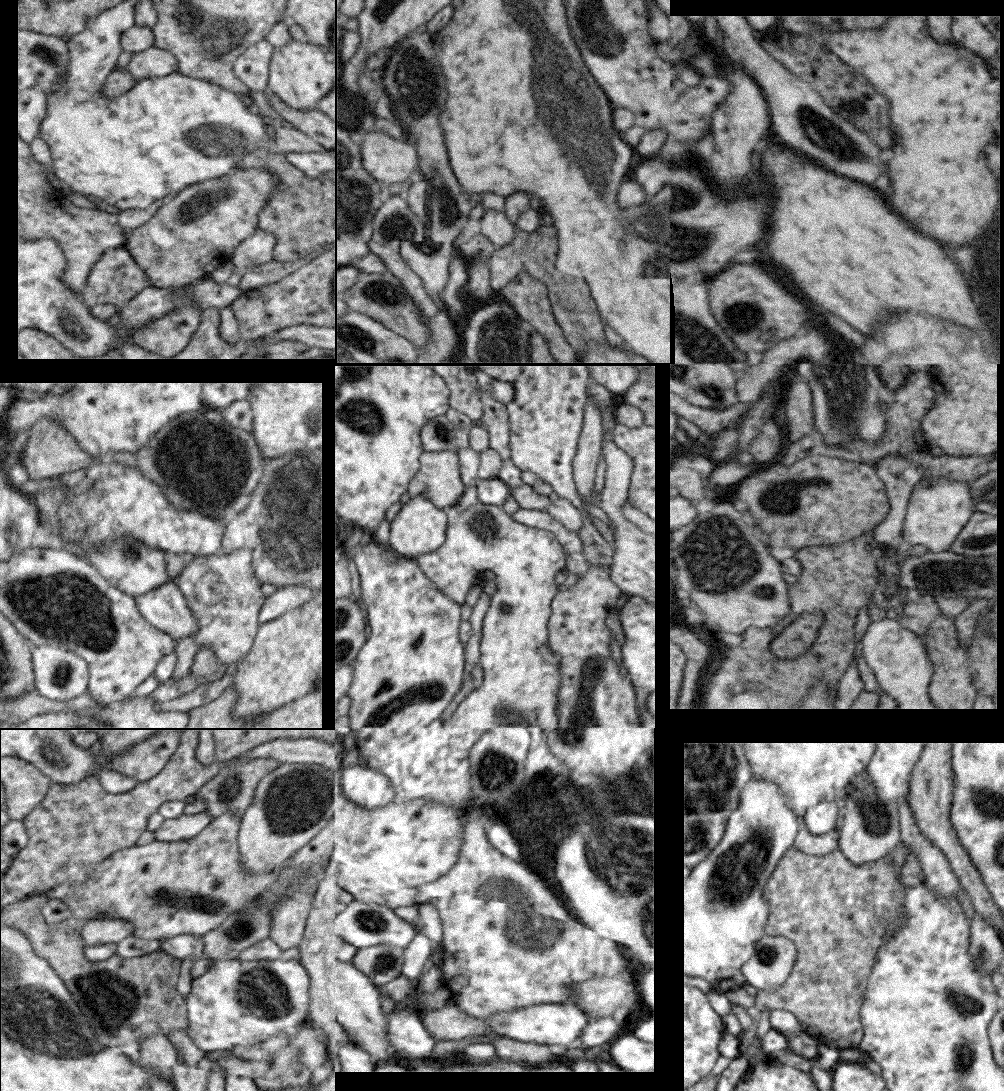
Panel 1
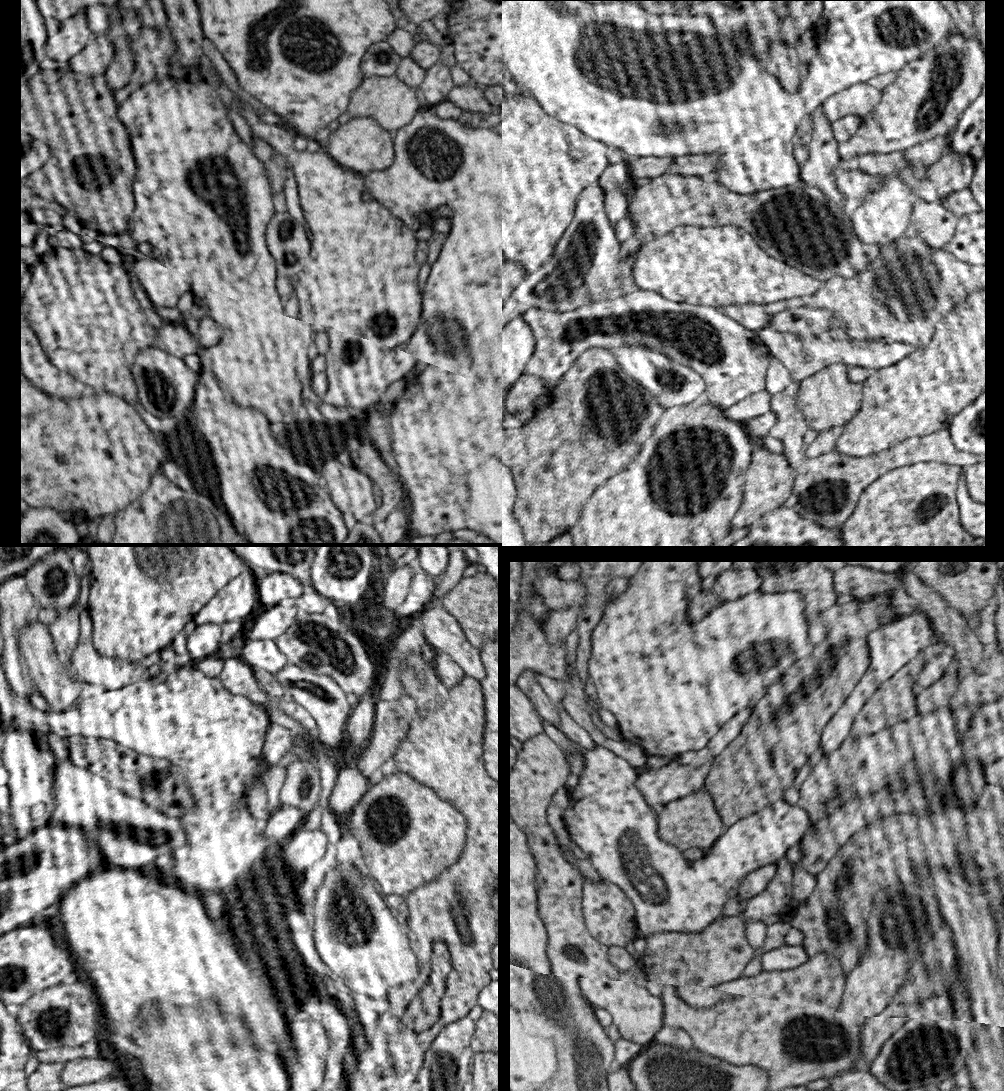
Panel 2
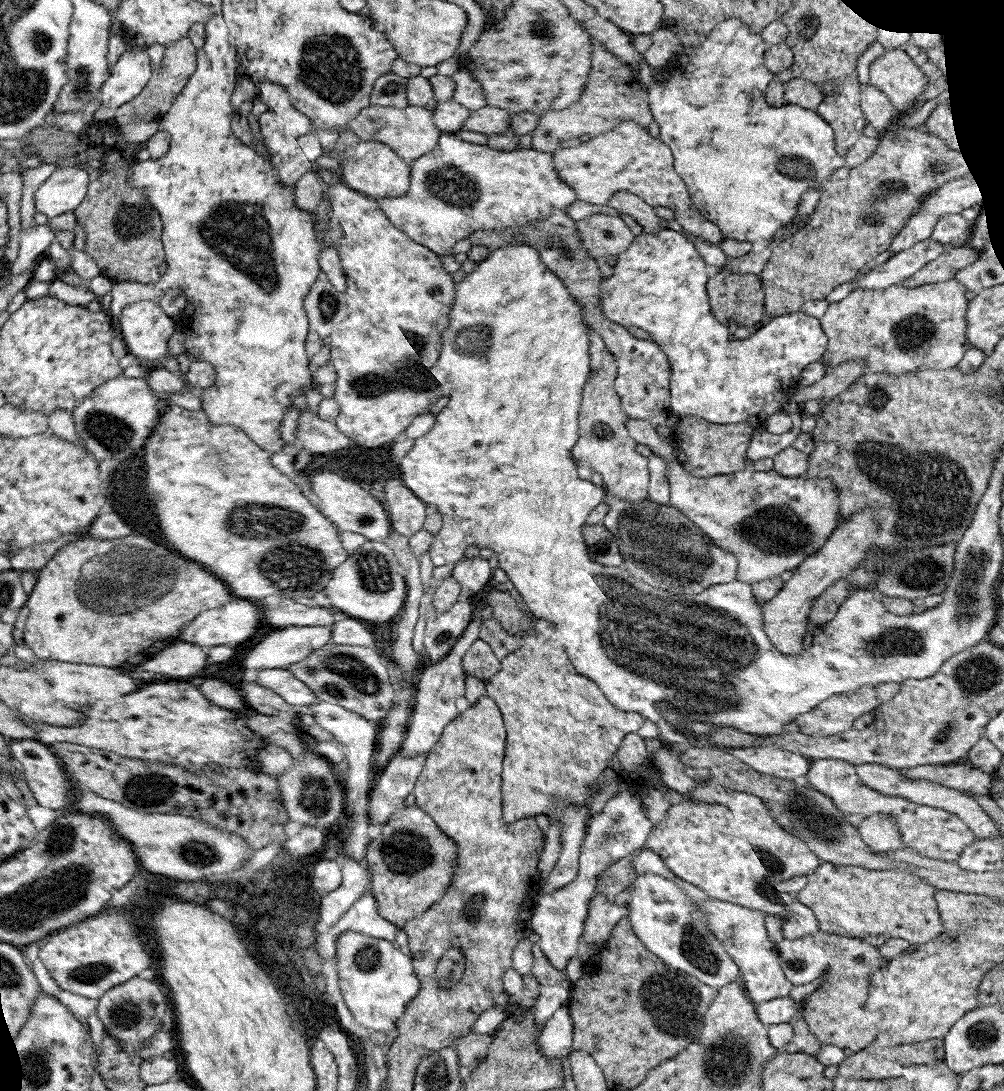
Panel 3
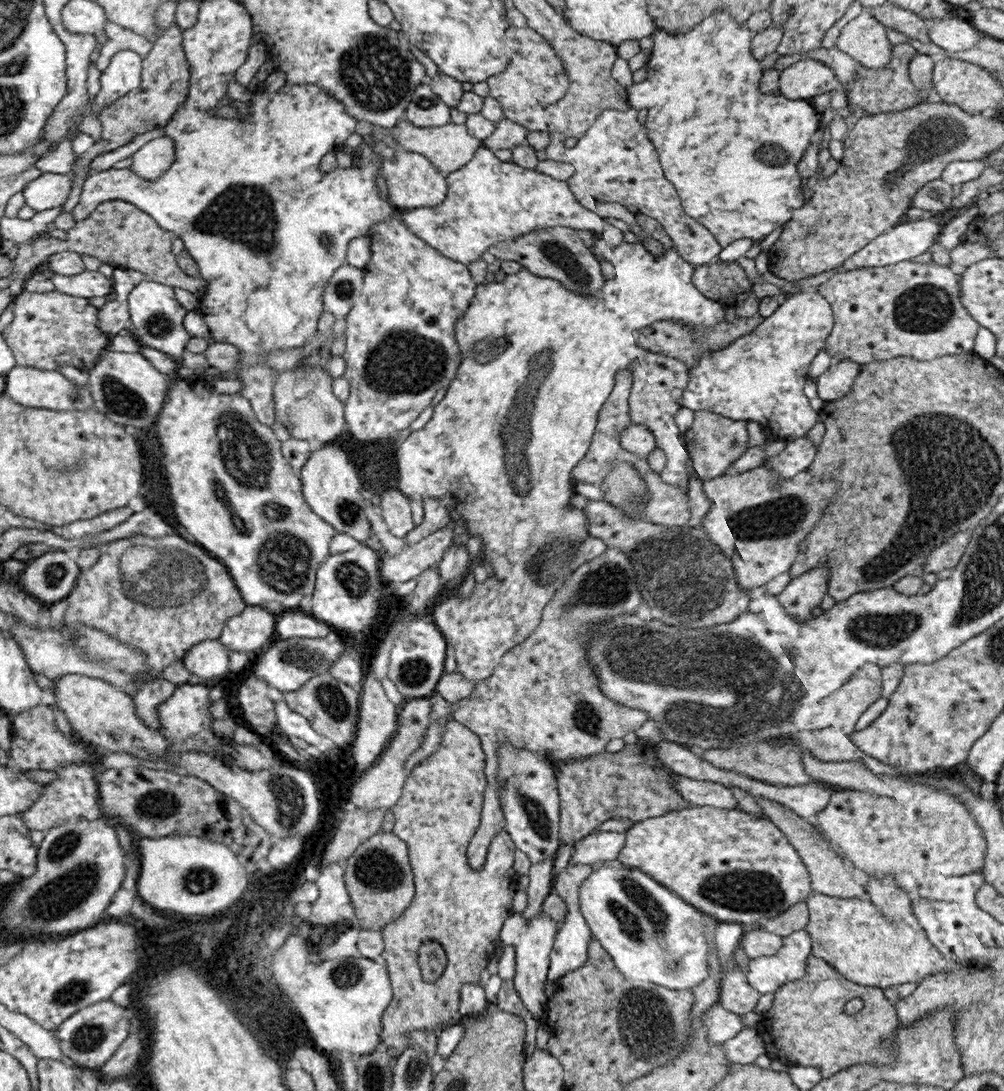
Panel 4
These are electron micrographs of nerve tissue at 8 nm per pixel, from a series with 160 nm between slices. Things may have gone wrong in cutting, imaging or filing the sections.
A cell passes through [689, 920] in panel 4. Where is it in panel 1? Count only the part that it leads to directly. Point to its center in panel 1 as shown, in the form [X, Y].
[57, 675]

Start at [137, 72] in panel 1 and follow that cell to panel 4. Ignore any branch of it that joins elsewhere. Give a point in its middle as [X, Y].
[803, 80]

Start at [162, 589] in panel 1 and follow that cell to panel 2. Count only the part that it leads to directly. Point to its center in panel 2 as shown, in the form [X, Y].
[802, 357]

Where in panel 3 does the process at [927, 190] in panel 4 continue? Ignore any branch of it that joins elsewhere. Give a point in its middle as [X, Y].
[949, 229]

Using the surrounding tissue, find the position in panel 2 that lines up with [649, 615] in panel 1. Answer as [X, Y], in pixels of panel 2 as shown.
[597, 812]

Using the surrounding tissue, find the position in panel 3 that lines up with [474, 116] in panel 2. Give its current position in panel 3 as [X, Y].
[506, 150]

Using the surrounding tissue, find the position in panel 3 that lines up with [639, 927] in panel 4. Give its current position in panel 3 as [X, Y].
[667, 916]

